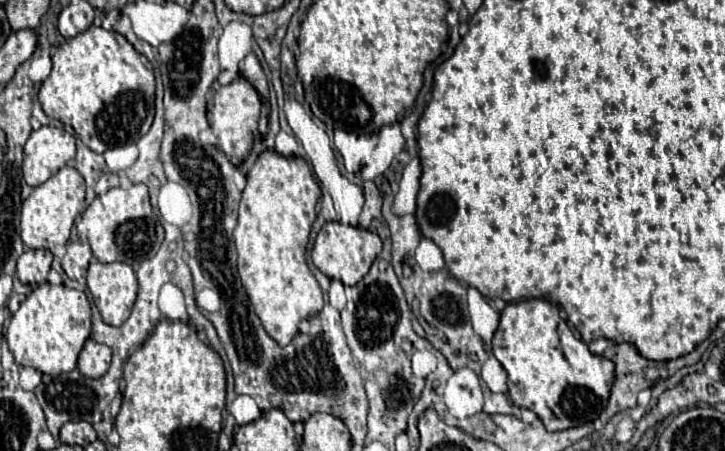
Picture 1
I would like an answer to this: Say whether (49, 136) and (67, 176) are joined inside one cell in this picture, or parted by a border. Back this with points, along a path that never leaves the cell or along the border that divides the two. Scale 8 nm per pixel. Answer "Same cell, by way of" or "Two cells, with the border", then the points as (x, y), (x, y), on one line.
Two cells, with the border (33, 188), (45, 183), (62, 167), (72, 163)

